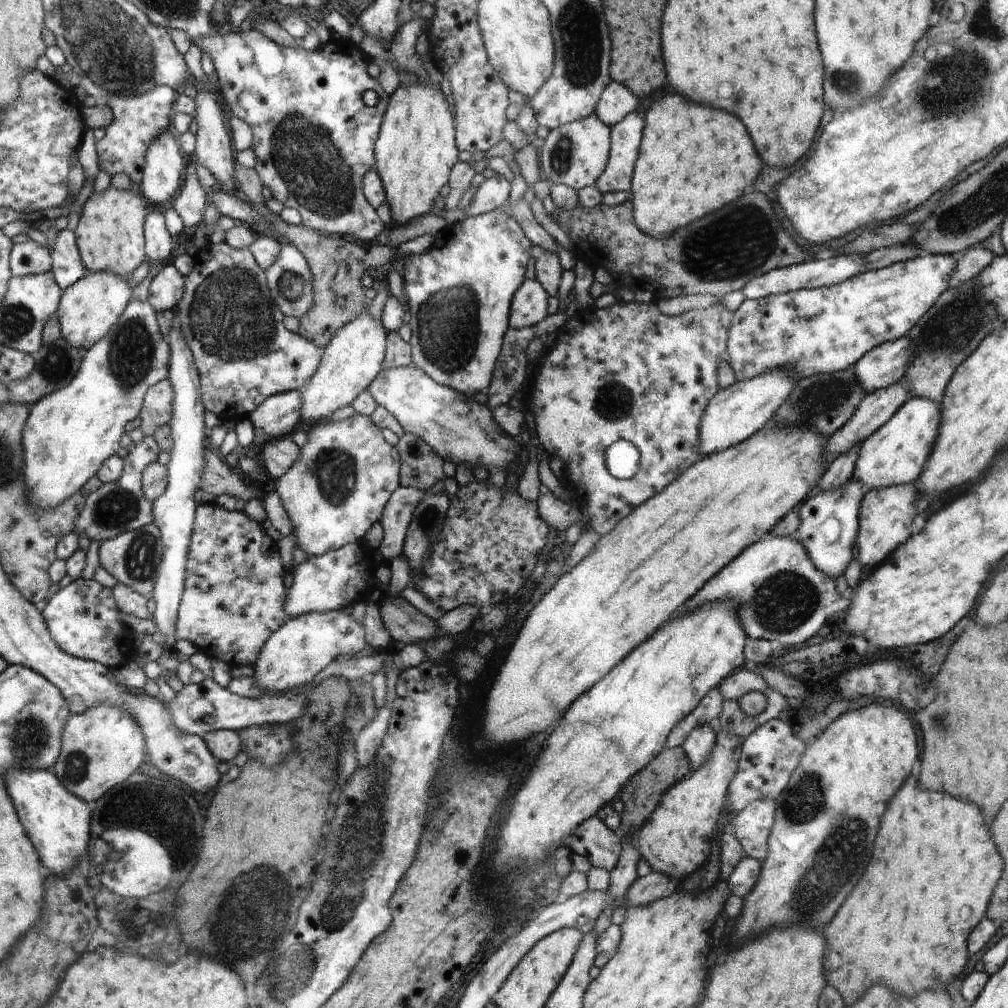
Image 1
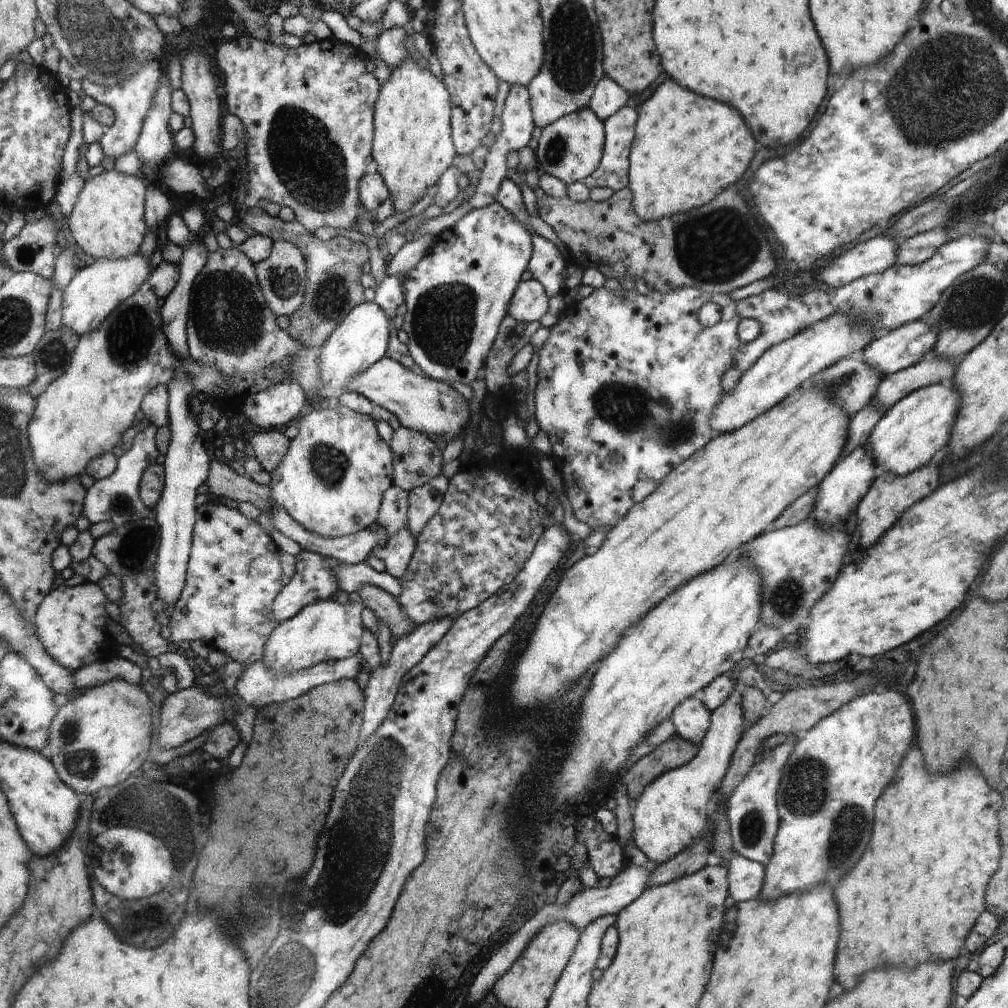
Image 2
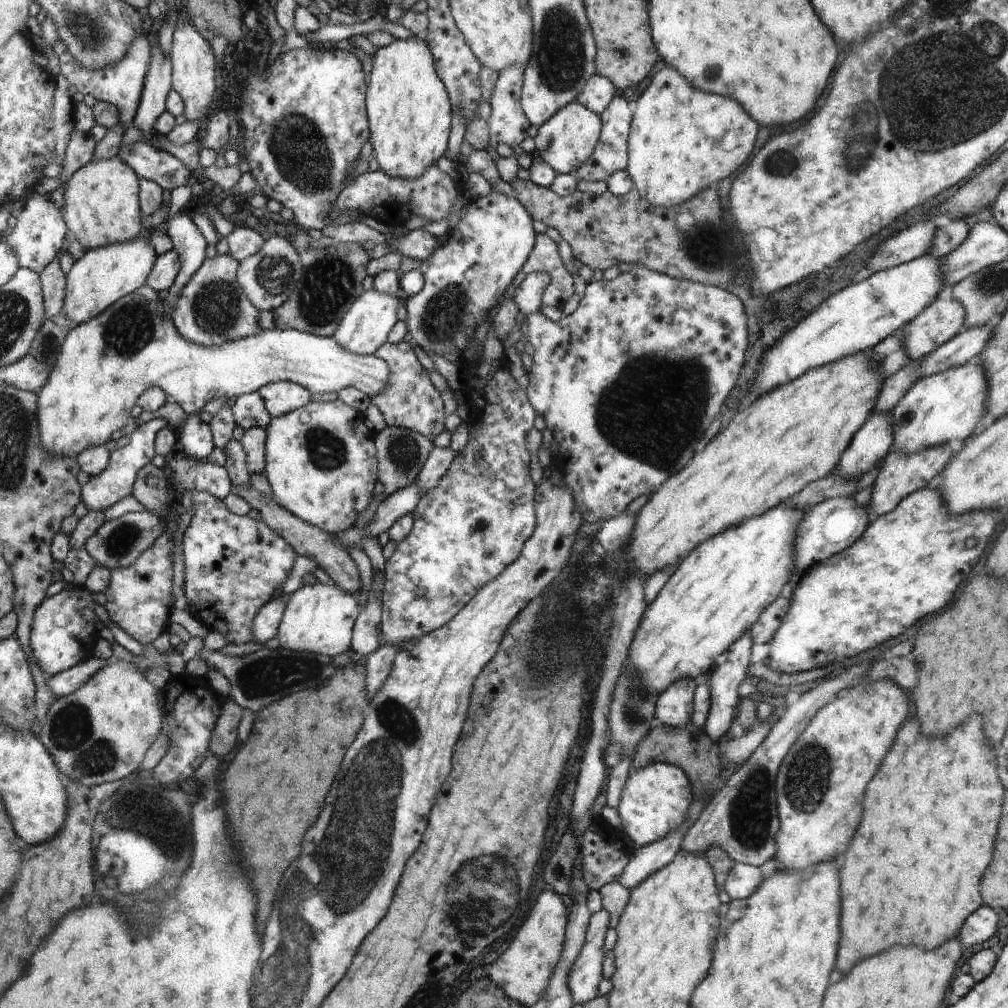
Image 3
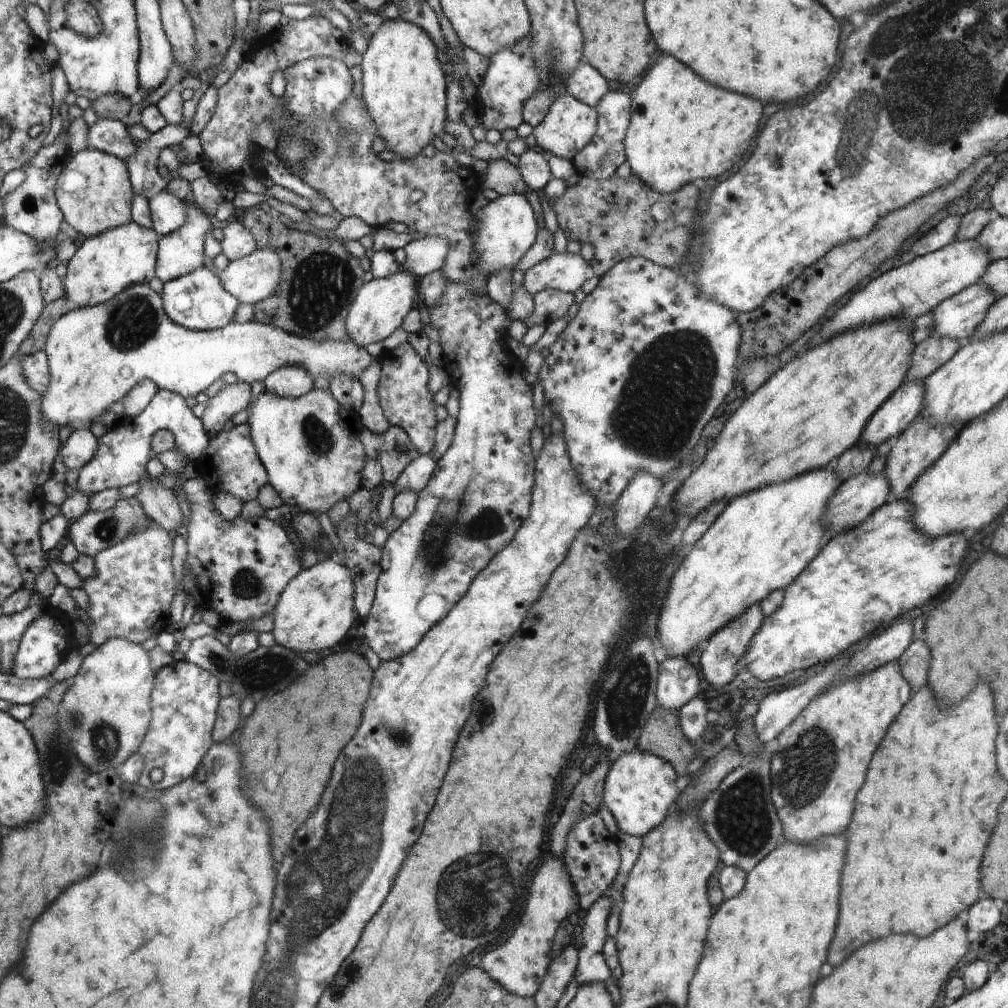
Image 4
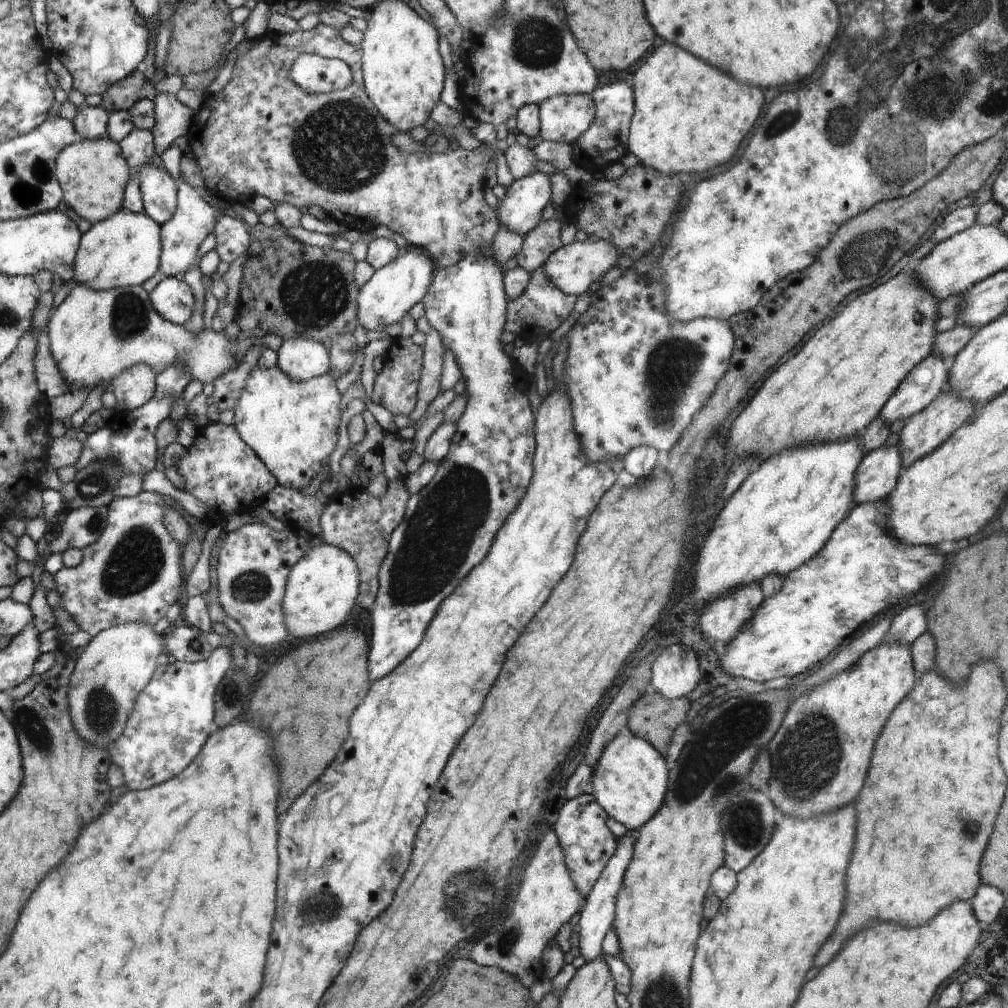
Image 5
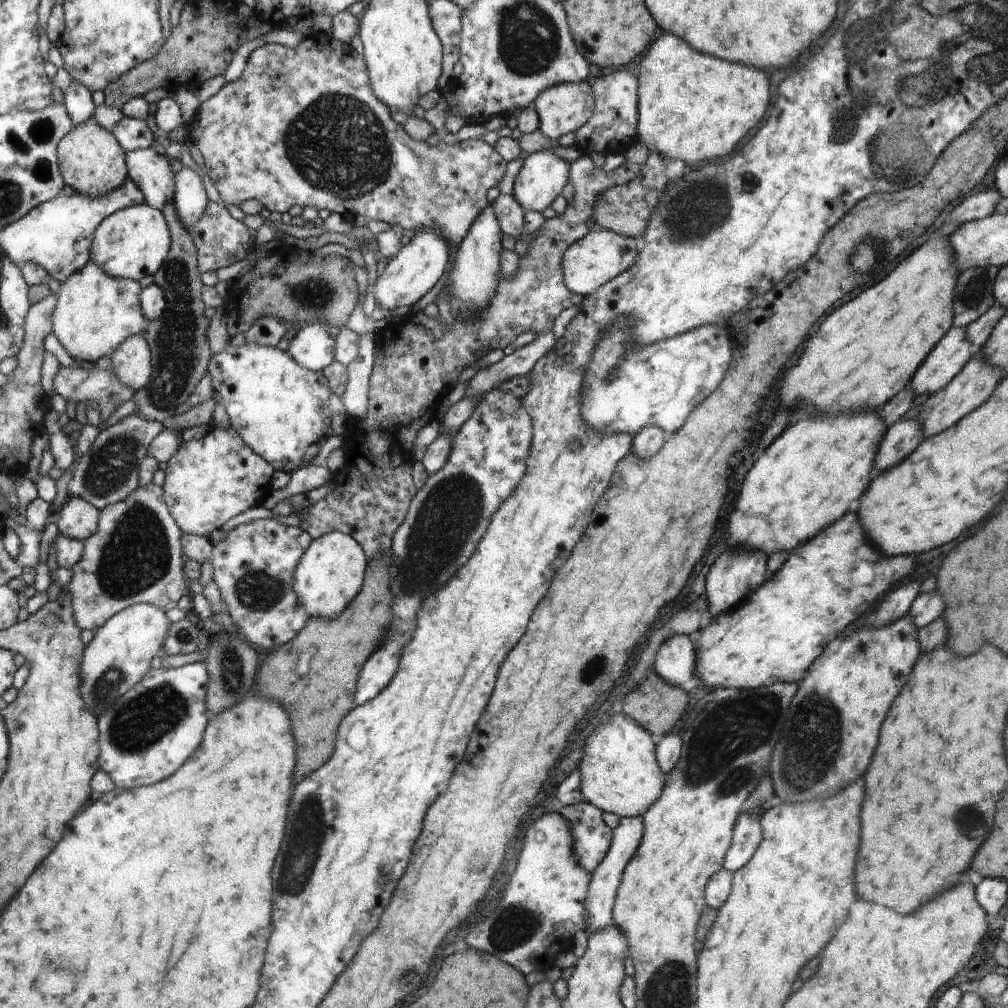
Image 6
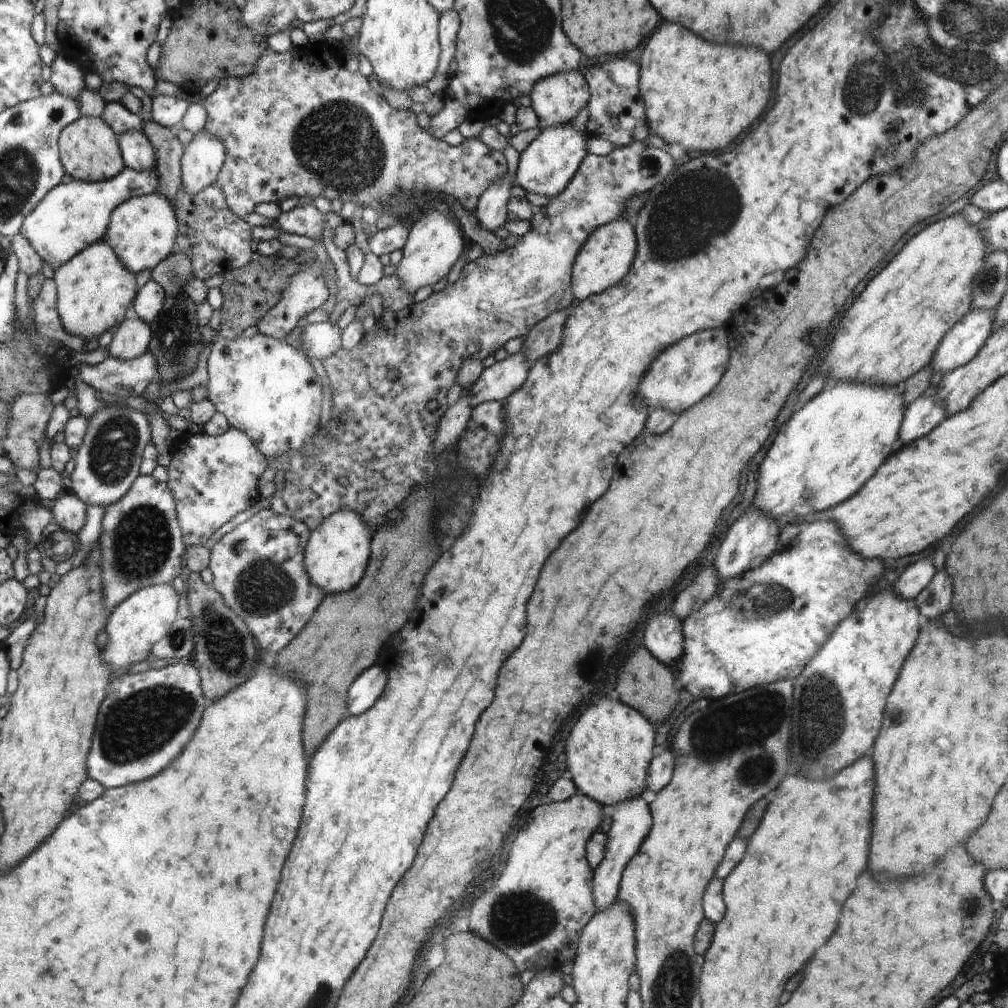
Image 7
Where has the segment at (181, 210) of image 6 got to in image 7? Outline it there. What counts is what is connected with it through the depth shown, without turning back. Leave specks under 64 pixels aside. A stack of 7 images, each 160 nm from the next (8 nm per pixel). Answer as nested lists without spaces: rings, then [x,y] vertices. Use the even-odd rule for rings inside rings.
[[[204,130],[184,146],[181,158],[181,186],[189,195],[214,185],[225,162],[225,146]]]

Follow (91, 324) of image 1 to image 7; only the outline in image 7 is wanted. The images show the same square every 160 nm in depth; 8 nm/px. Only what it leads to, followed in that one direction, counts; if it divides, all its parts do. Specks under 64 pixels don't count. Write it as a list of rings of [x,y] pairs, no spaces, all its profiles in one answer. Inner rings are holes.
[[[156,190],[149,195],[134,197],[118,206],[109,220],[104,242],[113,248],[118,260],[121,260],[130,272],[136,274],[142,270],[152,270],[172,254],[178,236],[177,230],[174,206]]]

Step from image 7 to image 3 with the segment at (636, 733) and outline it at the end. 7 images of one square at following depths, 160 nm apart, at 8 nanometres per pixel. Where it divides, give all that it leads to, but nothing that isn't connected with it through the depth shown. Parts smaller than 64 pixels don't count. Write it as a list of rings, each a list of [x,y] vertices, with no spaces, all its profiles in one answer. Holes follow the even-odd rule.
[[[651,763],[638,770],[632,769],[616,808],[622,820],[622,833],[638,846],[662,840],[662,836],[686,822],[693,799],[690,782],[678,766],[671,763]]]

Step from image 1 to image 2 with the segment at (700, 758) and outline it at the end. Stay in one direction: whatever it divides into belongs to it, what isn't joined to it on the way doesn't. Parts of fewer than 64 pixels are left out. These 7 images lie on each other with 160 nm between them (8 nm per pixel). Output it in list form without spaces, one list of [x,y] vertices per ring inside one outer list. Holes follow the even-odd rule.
[[[699,695],[686,698],[682,704],[678,704],[670,716],[677,734],[694,744],[702,743],[708,728],[710,728],[710,714],[704,706],[702,706]]]

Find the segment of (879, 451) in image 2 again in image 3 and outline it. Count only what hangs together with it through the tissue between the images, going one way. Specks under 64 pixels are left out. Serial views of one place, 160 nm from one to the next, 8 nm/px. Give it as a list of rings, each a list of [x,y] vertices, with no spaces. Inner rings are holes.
[[[978,355],[960,368],[918,379],[890,413],[894,445],[906,450],[906,454],[918,454],[924,448],[940,444],[958,448],[960,442],[972,434],[978,420],[986,414],[986,394],[988,380]]]

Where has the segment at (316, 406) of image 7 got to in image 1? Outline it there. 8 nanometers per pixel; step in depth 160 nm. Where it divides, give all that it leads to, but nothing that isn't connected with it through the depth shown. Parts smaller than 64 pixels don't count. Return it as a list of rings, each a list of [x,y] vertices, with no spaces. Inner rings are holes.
[[[354,412],[345,419],[332,417],[312,424],[307,442],[300,451],[293,466],[280,479],[273,481],[274,490],[289,514],[296,543],[308,555],[324,555],[363,539],[367,530],[381,520],[388,500],[401,487],[401,459],[397,448],[384,440],[380,427],[371,417]]]

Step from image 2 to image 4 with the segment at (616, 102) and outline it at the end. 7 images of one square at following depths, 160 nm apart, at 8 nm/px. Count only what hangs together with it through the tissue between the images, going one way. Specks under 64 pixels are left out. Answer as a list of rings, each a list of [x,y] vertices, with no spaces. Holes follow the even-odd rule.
[[[585,60],[578,64],[568,82],[557,84],[557,89],[559,94],[561,92],[576,97],[578,101],[584,101],[594,108],[609,92],[605,77]]]

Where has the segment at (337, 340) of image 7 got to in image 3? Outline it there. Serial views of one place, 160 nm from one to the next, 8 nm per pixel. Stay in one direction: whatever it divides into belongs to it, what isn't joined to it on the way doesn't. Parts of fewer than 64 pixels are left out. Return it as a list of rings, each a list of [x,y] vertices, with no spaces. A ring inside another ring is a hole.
[[[289,381],[266,384],[258,390],[258,394],[271,418],[284,416],[311,402],[311,393],[304,386]]]

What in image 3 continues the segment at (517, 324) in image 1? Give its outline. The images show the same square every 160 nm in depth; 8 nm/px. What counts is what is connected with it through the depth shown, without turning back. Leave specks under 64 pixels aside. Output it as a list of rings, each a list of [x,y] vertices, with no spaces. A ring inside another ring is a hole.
[[[532,272],[526,274],[522,284],[516,288],[512,294],[518,309],[528,317],[528,314],[534,314],[542,309],[542,296],[545,295],[545,289],[549,287],[550,274],[546,272]]]

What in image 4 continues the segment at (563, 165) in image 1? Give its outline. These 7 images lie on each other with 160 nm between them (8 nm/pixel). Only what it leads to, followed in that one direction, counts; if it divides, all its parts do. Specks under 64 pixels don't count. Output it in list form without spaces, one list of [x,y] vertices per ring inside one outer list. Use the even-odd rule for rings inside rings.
[[[561,93],[558,98],[550,104],[549,112],[546,114],[542,123],[534,128],[533,135],[536,138],[536,148],[545,155],[556,155],[560,158],[572,161],[586,144],[590,143],[594,134],[597,132],[597,110],[585,104],[584,101],[578,101],[576,97]]]

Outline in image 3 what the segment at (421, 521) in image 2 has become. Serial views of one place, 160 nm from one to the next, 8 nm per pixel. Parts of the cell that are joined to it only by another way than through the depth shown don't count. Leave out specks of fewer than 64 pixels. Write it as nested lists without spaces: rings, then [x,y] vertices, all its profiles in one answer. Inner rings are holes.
[[[434,446],[428,454],[428,459],[424,462],[424,466],[418,474],[417,480],[422,495],[426,494],[430,488],[434,488],[438,482],[438,478],[442,478],[446,474],[446,470],[450,468],[452,460],[454,460],[455,452],[451,448],[437,448]]]

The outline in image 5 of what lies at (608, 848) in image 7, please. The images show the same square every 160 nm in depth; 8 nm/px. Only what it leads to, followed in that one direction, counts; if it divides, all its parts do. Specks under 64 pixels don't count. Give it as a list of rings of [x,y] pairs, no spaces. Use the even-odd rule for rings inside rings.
[[[630,831],[626,832],[622,838],[618,839],[614,856],[607,862],[607,866],[604,867],[602,874],[594,883],[592,890],[587,894],[586,904],[583,906],[583,912],[578,926],[578,944],[581,955],[588,963],[604,955],[604,937],[606,933],[613,928],[613,923],[616,922],[617,896],[620,892],[620,888],[622,888],[623,878],[633,855],[634,838],[629,832]]]

